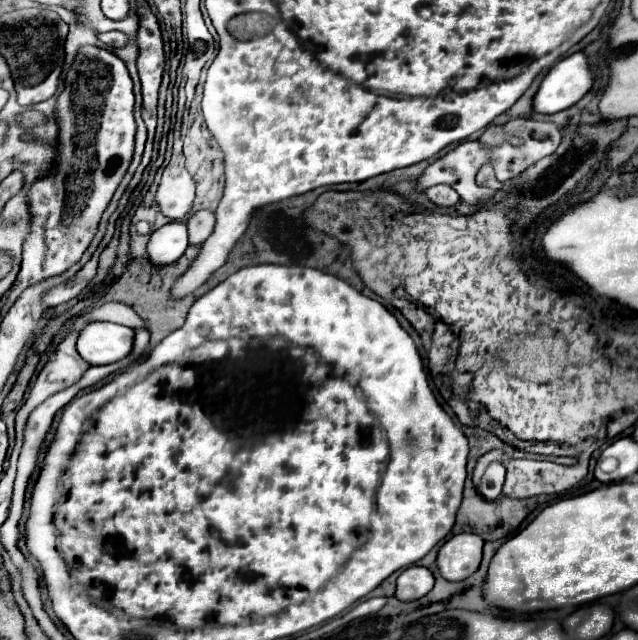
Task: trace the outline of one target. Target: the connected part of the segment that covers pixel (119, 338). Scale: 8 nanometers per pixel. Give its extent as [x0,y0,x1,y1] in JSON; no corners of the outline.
[76,322,134,364]

